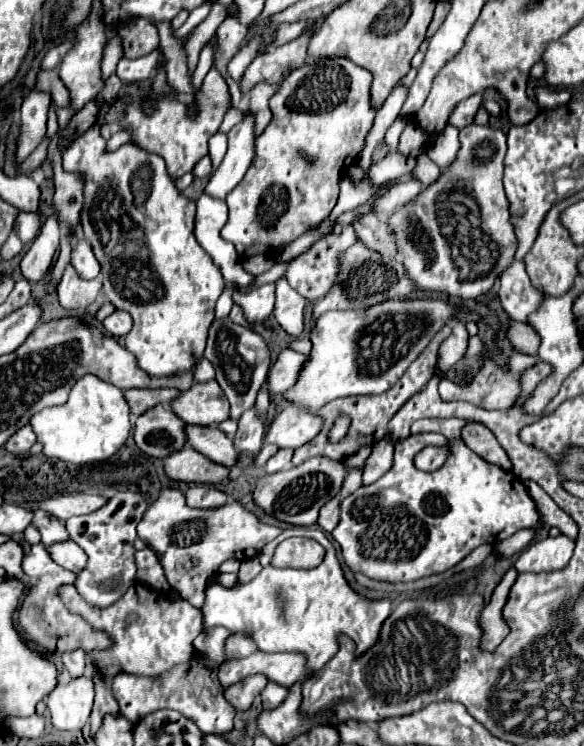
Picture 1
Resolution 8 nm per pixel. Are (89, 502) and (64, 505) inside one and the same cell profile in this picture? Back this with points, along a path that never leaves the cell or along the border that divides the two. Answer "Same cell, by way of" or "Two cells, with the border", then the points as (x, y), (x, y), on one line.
Same cell, by way of (76, 503)

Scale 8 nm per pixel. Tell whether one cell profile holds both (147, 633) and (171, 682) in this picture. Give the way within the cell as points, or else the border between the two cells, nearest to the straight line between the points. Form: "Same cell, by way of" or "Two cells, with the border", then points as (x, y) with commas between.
Two cells, with the border (110, 681), (117, 674), (121, 673), (159, 679), (176, 665), (187, 663), (197, 655)

